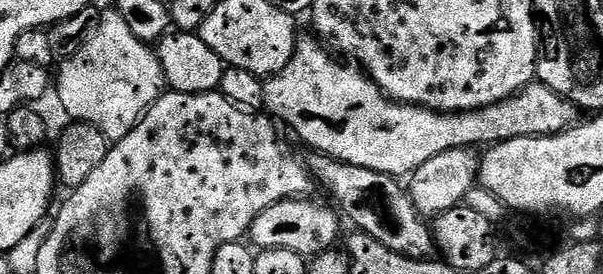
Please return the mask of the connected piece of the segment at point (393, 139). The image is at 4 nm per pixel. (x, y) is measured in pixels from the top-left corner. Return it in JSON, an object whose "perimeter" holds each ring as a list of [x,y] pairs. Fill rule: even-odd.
{"perimeter":[[[301,34],[297,38],[296,48],[286,69],[282,69],[265,82],[265,108],[285,128],[292,127],[293,133],[302,142],[309,143],[313,152],[329,155],[331,159],[343,163],[358,165],[362,169],[374,169],[378,173],[397,177],[410,177],[418,168],[426,165],[426,161],[438,157],[438,153],[463,147],[480,149],[485,145],[505,143],[514,137],[557,135],[559,131],[575,127],[582,115],[581,108],[575,103],[571,103],[566,97],[539,81],[529,83],[517,95],[473,111],[435,111],[429,107],[416,107],[412,103],[398,103],[395,99],[388,98],[384,90],[364,74],[359,66],[341,61],[319,38],[309,35]]]}

